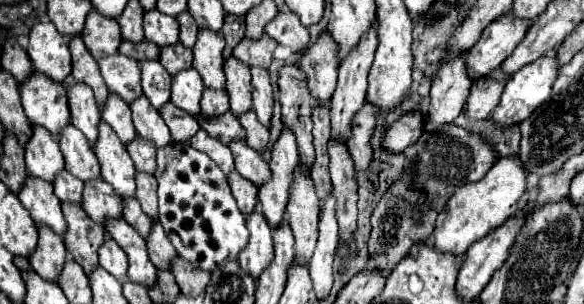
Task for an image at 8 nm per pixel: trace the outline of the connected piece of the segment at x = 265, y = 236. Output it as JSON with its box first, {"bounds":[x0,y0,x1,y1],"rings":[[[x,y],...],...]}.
{"bounds":[237,209,273,277],"rings":[[[257,209],[249,213],[249,217],[245,217],[245,225],[249,229],[249,241],[245,249],[241,249],[237,259],[245,271],[249,271],[253,277],[259,277],[259,273],[273,259],[271,229],[269,225],[265,225],[265,217],[261,217],[261,211]]]}

